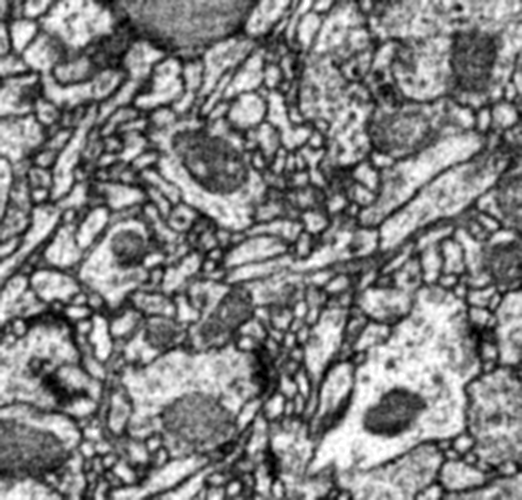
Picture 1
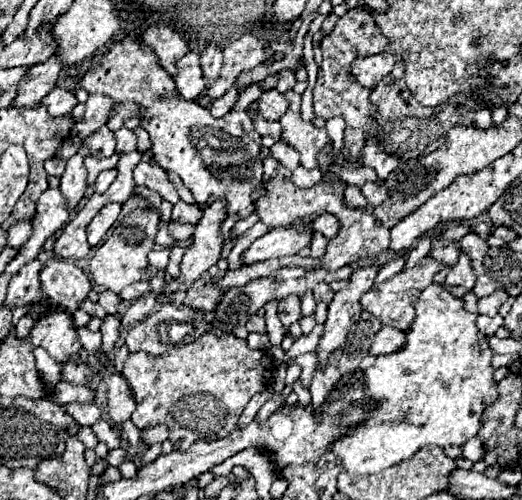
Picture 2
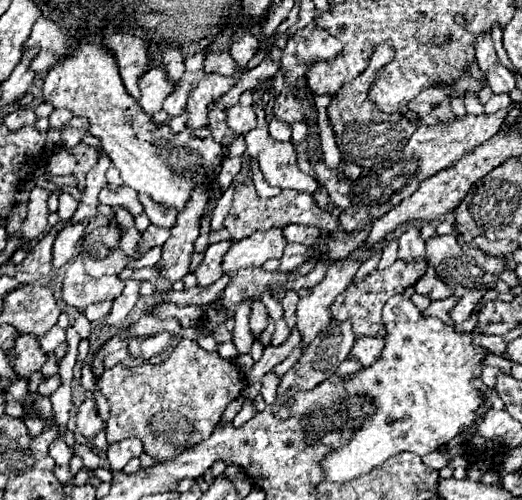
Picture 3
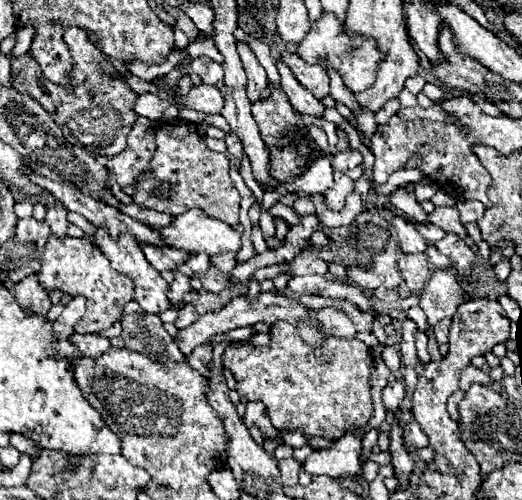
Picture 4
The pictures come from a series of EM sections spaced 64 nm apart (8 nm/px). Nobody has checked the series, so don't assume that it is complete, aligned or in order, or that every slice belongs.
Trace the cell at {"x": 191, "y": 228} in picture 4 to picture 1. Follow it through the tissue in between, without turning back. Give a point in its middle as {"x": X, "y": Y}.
{"x": 252, "y": 250}

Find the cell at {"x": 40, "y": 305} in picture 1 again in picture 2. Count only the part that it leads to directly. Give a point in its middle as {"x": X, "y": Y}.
{"x": 24, "y": 289}

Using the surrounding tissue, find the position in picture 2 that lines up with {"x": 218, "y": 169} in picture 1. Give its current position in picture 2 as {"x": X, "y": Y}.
{"x": 231, "y": 166}

